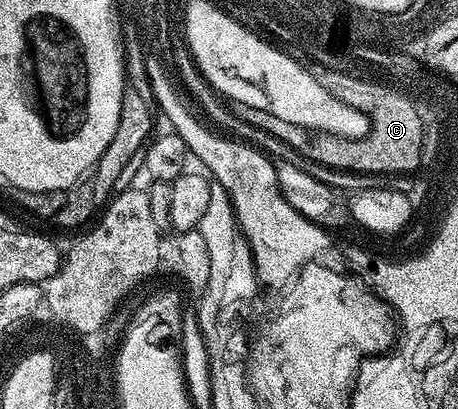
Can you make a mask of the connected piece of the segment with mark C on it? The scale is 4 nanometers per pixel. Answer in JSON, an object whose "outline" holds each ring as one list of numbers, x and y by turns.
{"outline":[[312,65,310,67,313,80,321,84,335,98,340,98,345,104,357,108,367,115,370,130,363,138,359,138,359,167,357,173,378,173,382,176,411,174,422,165,422,148,419,143,419,118,411,104,401,96,380,88,380,81,371,84,352,81,346,78,344,71,334,70,332,67]]}

